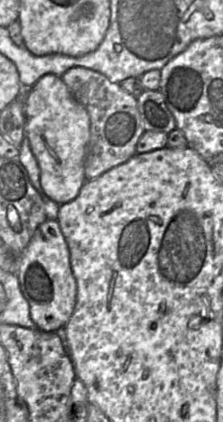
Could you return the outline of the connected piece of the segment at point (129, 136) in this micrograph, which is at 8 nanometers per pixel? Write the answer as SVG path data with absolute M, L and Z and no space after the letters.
M73 67L61 76L74 98L87 110L90 118L90 141L86 156L85 178L92 180L127 162L145 132L138 110L137 97L111 82L103 74L84 67Z

